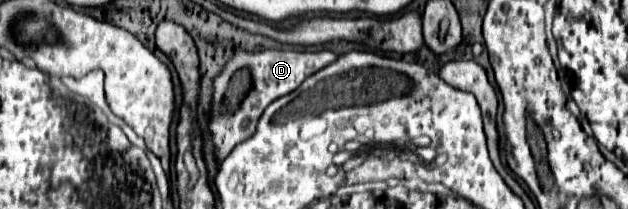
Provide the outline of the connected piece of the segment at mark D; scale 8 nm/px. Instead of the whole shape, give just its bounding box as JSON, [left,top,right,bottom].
[210,50,338,162]

